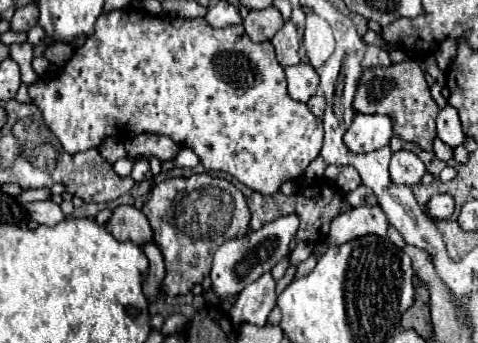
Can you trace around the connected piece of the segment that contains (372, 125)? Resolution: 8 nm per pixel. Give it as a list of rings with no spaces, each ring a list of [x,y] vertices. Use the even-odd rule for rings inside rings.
[[[355,115],[349,131],[343,135],[345,147],[353,153],[369,153],[389,145],[393,137],[391,119],[387,115]]]

